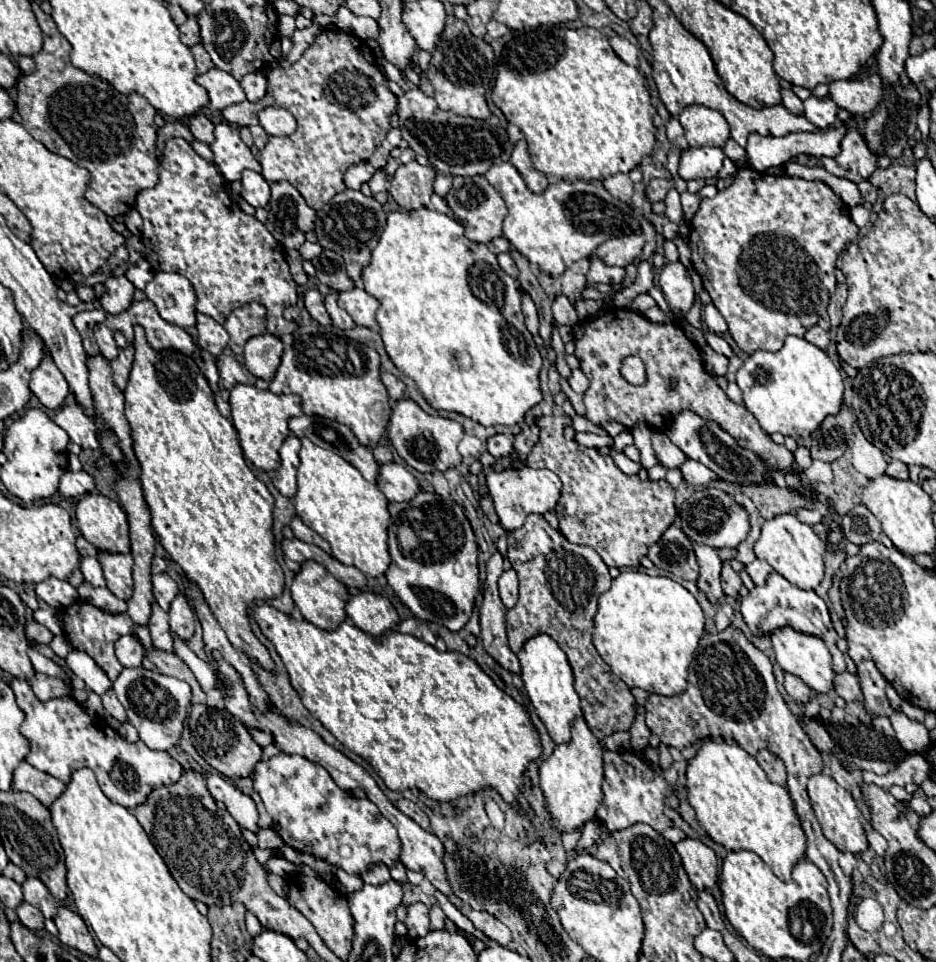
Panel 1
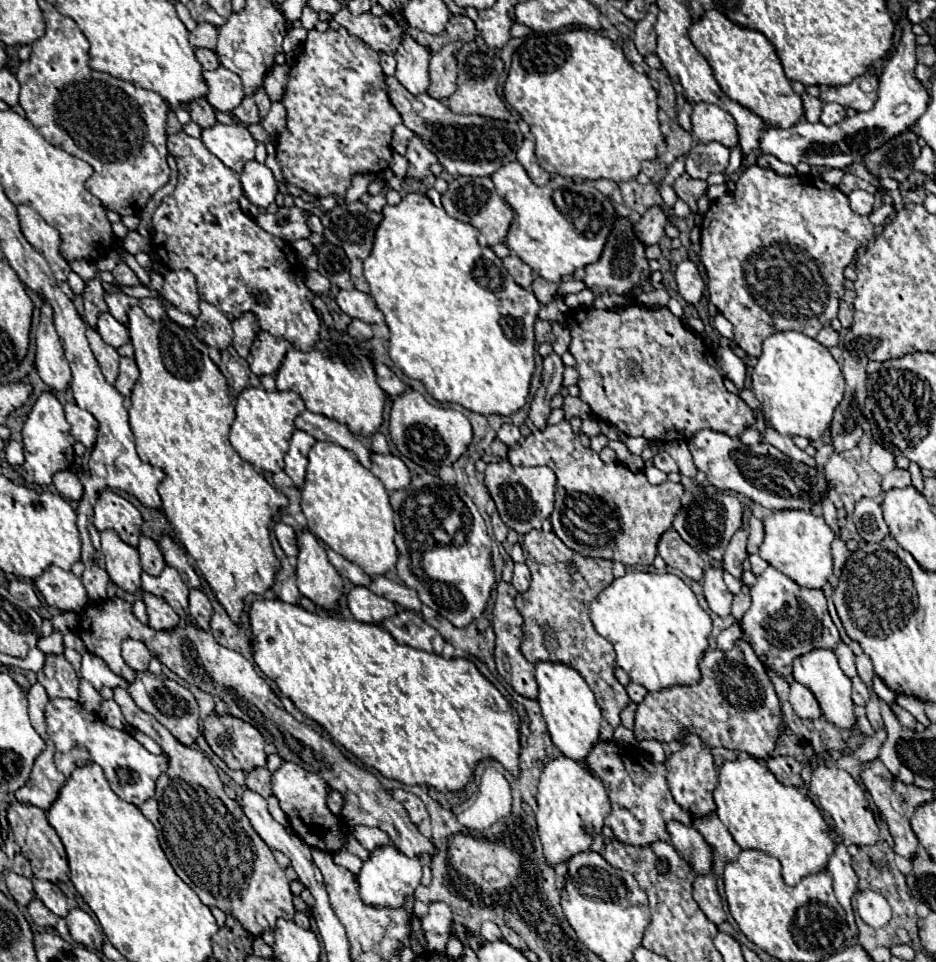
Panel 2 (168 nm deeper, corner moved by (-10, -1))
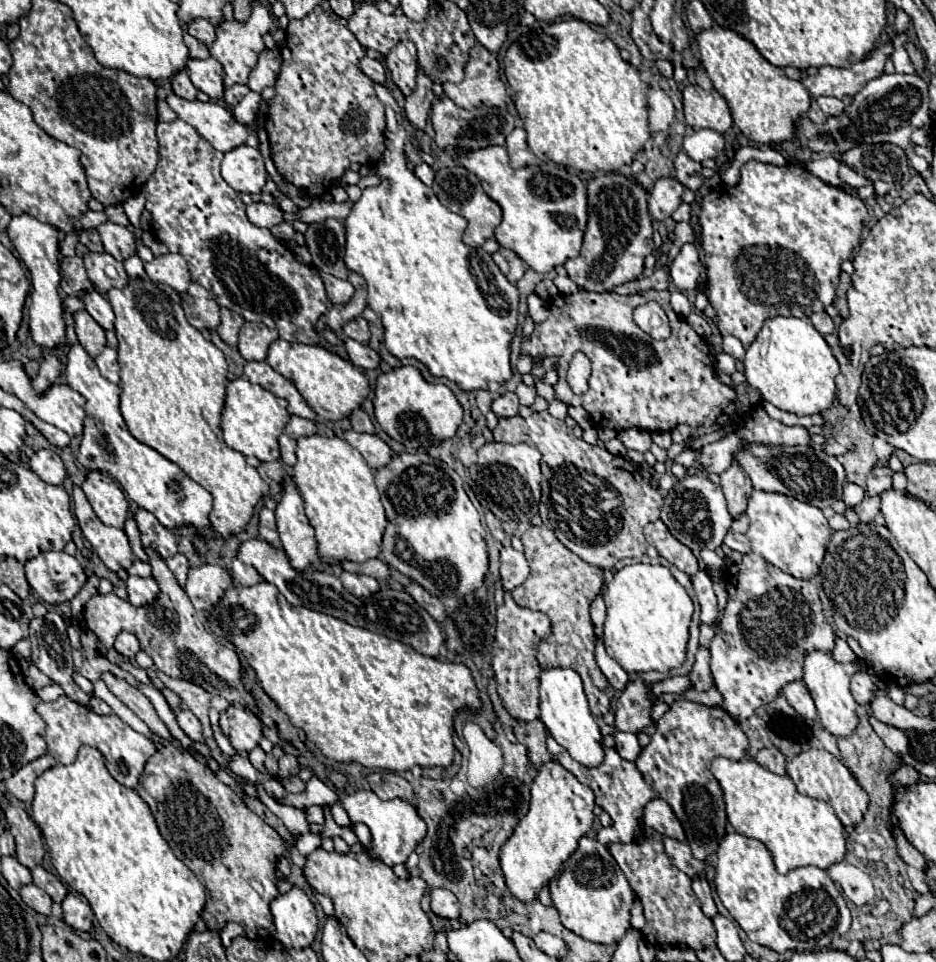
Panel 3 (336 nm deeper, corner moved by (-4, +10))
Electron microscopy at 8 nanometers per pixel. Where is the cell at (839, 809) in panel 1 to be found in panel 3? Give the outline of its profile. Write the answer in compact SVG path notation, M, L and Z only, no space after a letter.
M818 749L802 751L794 759L788 761L786 771L802 795L828 803L836 811L844 827L856 827L862 821L864 813L868 811L870 799L866 797L866 791L858 785L858 781L854 781L854 775L846 769L846 765L842 765L842 761L834 757L832 753L818 751Z

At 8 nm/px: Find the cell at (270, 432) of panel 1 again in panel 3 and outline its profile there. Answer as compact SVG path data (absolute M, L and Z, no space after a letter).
M246 377L234 379L226 389L226 405L222 413L224 441L246 457L256 457L258 461L278 461L278 435L284 431L290 419L286 407L286 399L276 397L260 385L252 385Z

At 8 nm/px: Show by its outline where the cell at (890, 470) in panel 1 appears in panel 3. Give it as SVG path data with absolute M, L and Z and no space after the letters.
M874 467L868 475L868 487L866 493L868 495L880 495L882 491L892 487L892 469L890 467Z

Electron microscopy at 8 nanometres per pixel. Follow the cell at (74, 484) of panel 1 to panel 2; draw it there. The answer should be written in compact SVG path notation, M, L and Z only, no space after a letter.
M62 470L62 472L56 472L52 476L52 484L54 488L68 500L80 500L82 498L82 484L78 480L76 474L72 474L70 470Z

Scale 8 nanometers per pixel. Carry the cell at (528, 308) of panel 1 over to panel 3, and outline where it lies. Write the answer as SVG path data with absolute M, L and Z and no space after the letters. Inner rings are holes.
M580 289L574 295L558 295L550 305L548 321L536 323L534 333L522 343L522 353L532 355L534 359L538 355L556 355L560 359L560 365L556 369L560 381L554 387L556 399L564 401L566 405L584 407L590 413L592 423L600 429L614 429L614 431L642 429L642 431L652 433L652 431L672 431L678 425L710 427L728 407L730 399L736 399L736 391L714 377L716 373L714 373L714 365L712 365L710 349L706 341L680 315L674 313L668 299L670 299L668 291L654 291L654 289L638 293L638 295L628 295L628 297L618 295L618 293L590 293L584 289ZM648 301L656 301L670 319L672 335L664 341L652 339L632 319L634 309ZM576 351L582 351L592 361L592 375L588 379L588 391L582 395L572 393L570 385L566 383L566 371Z

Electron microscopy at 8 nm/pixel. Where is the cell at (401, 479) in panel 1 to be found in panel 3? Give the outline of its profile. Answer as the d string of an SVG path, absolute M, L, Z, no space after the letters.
M346 431L344 439L362 453L362 457L368 461L372 469L382 469L392 461L392 449L376 435L368 433L356 433L356 431Z

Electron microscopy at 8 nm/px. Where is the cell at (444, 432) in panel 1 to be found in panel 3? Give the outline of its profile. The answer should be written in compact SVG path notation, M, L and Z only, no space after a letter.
M398 367L378 375L374 415L380 427L410 453L426 453L428 447L452 439L462 425L462 407L446 385L428 383L416 367Z

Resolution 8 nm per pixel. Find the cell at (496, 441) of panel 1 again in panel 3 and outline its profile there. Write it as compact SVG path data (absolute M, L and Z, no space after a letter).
M506 393L506 395L500 395L494 403L492 403L492 411L496 413L496 417L514 417L518 415L518 397L516 393Z

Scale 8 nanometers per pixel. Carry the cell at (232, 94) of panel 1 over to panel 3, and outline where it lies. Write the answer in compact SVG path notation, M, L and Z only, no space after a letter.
M214 57L208 59L188 59L186 63L192 83L206 93L210 99L222 99L224 95L224 69Z

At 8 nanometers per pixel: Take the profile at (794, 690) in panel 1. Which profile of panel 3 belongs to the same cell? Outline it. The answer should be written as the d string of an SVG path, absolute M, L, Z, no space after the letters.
M792 681L790 685L786 685L782 689L786 701L806 719L814 719L816 717L816 707L814 707L814 701L806 689L806 685L802 681Z

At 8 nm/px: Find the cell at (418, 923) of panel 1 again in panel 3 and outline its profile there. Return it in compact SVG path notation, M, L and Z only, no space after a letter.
M432 889L430 897L432 897L432 903L430 903L432 913L446 919L458 919L460 903L454 893L450 893L448 889Z

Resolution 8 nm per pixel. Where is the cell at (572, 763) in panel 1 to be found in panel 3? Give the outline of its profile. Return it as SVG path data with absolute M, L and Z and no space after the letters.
M554 759L542 765L530 793L532 799L528 815L516 825L512 837L500 849L500 867L504 871L506 885L520 901L538 897L540 887L558 875L560 865L578 847L578 839L592 829L592 809L596 805L594 791L588 785L582 785Z

